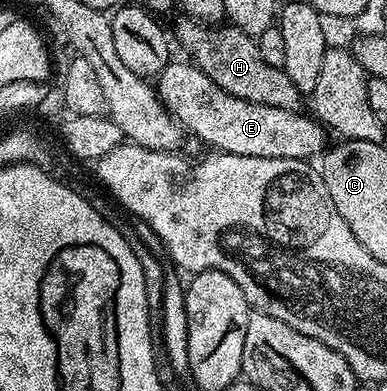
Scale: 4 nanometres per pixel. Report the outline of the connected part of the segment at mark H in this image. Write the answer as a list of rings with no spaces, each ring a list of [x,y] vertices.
[[[180,16],[176,22],[176,38],[185,50],[193,66],[196,66],[214,84],[218,84],[226,92],[238,96],[242,100],[250,100],[254,104],[266,104],[270,108],[286,108],[300,110],[302,95],[294,88],[294,80],[286,76],[279,66],[266,64],[262,60],[262,52],[258,52],[256,40],[231,24],[208,25],[197,22],[194,18]]]

